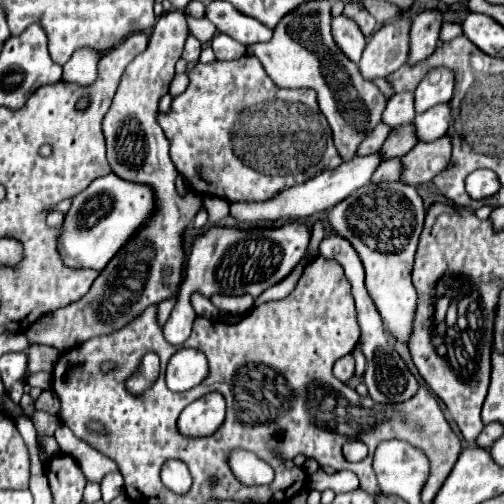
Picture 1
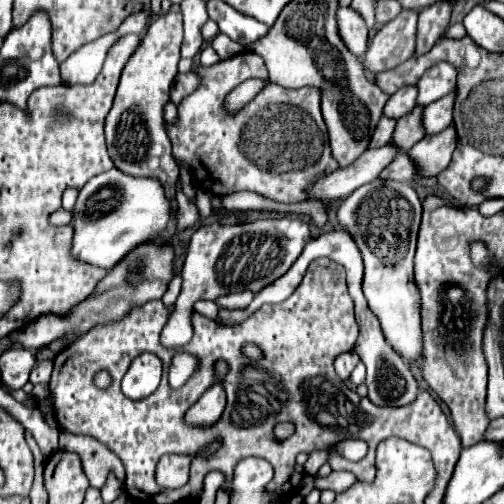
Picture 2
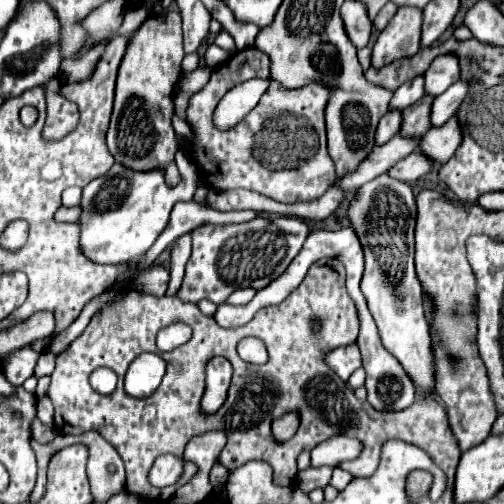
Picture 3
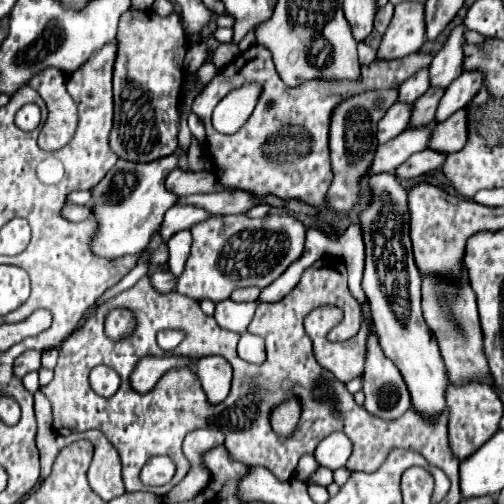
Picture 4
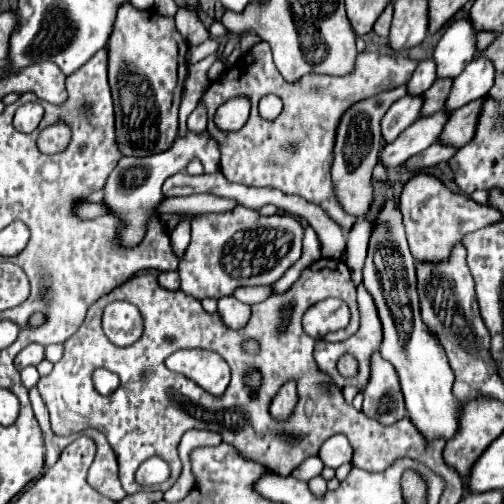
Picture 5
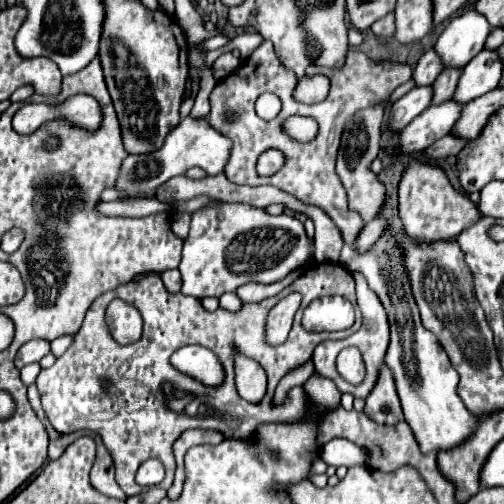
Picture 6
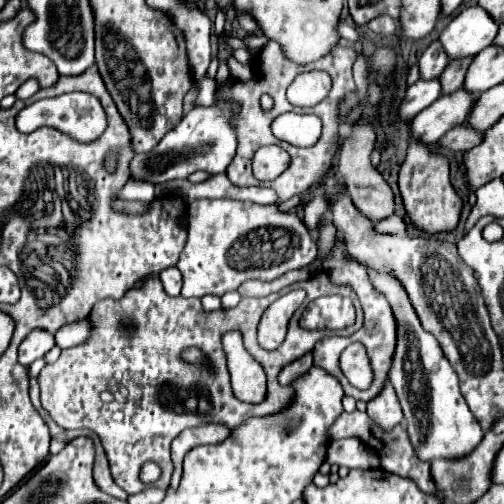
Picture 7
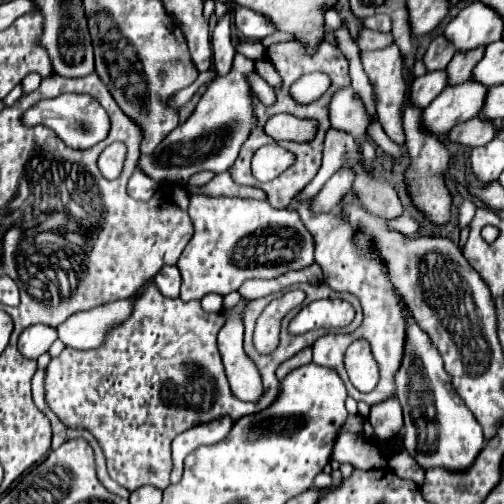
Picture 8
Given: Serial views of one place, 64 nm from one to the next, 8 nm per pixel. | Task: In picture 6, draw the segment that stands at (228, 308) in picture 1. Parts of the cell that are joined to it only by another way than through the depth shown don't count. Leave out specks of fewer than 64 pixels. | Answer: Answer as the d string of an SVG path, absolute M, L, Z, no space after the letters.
M294 270L292 274L288 274L284 280L278 280L276 284L261 284L250 282L240 286L236 290L237 296L243 303L246 302L260 302L264 298L276 296L278 292L282 292L286 286L290 286L298 276L302 276L302 270Z

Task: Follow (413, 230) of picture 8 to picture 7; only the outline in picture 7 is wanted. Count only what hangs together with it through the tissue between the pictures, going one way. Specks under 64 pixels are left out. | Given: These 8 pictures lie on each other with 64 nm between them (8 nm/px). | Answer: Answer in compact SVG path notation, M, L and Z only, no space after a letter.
M388 216L384 218L378 226L376 232L384 232L384 234L406 234L406 230L410 228L410 222L404 220L402 216Z

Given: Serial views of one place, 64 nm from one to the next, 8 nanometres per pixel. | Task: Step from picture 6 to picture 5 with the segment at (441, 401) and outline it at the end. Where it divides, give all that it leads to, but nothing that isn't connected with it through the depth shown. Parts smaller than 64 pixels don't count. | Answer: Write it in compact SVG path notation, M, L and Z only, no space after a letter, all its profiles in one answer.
M390 192L386 208L376 220L368 256L362 268L364 286L372 294L380 312L380 320L384 324L384 342L380 354L396 368L408 418L424 436L424 440L450 440L460 428L462 404L452 394L454 372L448 364L448 358L444 356L444 348L440 348L440 342L420 318L414 264L416 262L406 242L400 210L394 204Z

